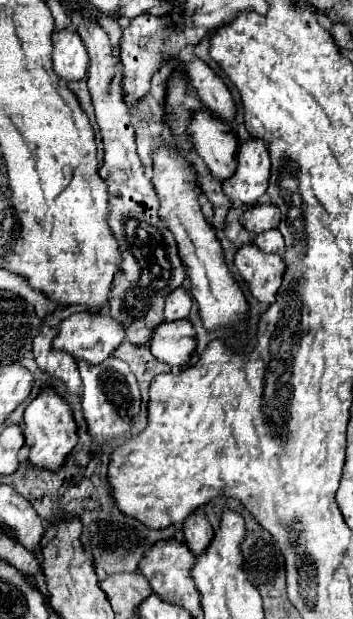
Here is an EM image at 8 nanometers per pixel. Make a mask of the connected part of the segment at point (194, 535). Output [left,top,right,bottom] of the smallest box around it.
[183,514,215,556]

